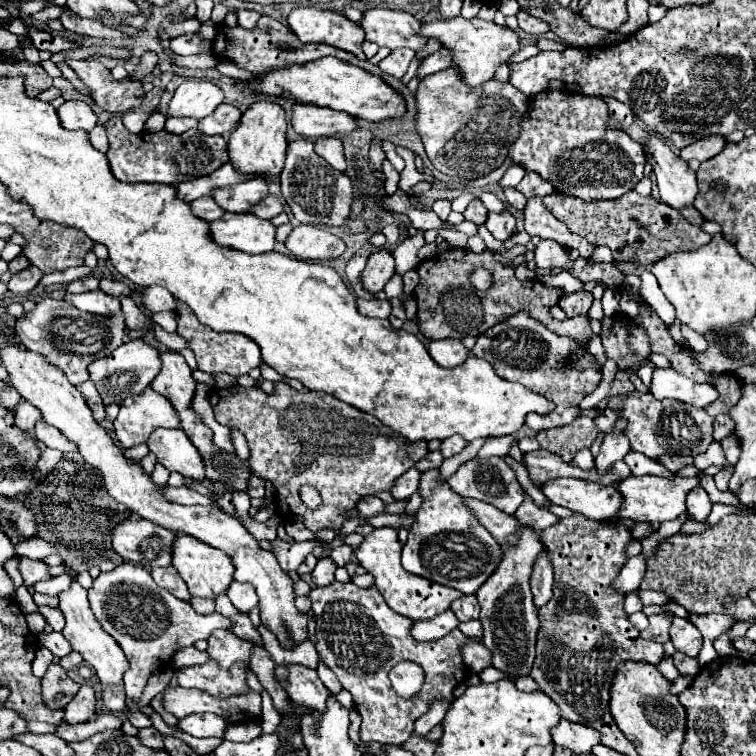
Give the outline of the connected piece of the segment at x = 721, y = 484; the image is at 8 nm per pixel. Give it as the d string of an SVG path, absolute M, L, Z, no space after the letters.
M725 467L725 469L721 469L721 471L713 477L719 491L725 491L725 489L727 489L727 483L729 483L731 475L733 475L733 467Z

